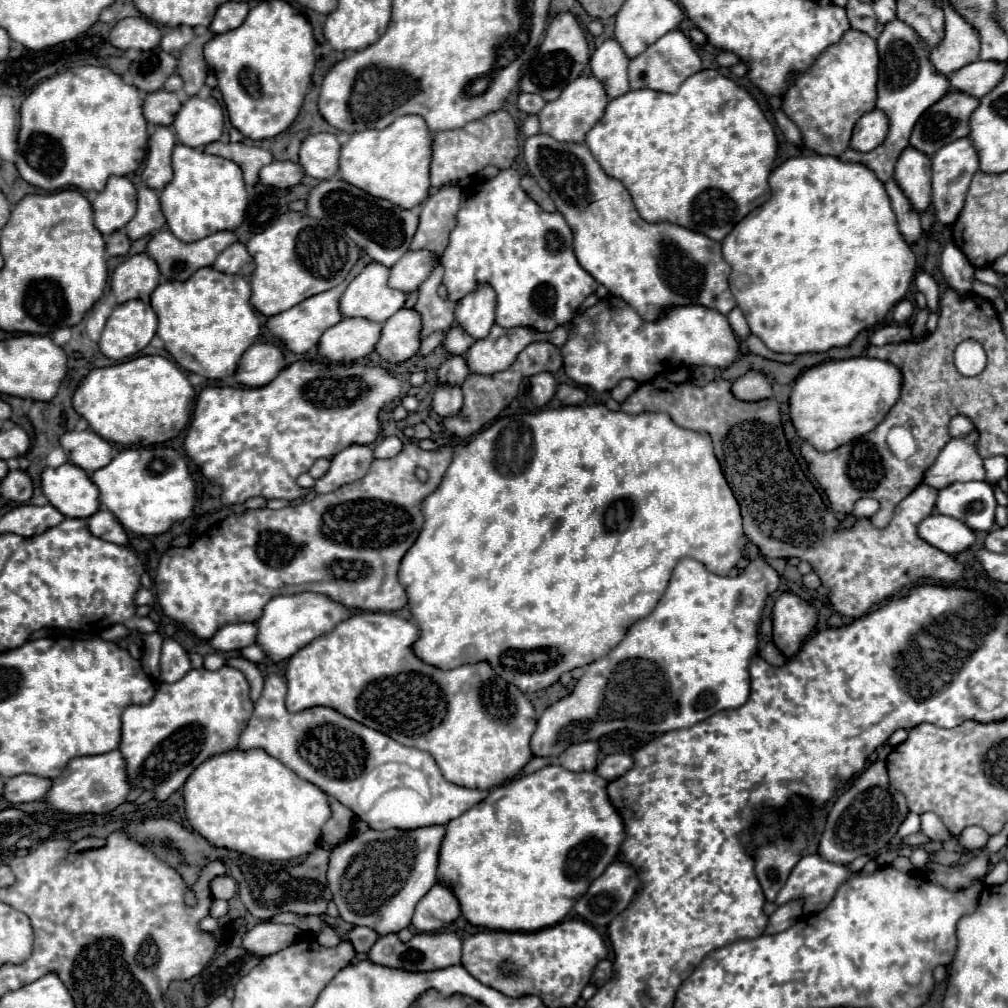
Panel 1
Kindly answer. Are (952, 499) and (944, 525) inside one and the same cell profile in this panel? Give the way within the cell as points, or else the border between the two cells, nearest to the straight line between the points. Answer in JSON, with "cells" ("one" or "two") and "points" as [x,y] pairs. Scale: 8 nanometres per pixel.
{"cells":"two","points":[[936,512],[960,520],[960,522],[964,522],[966,526],[975,531]]}

